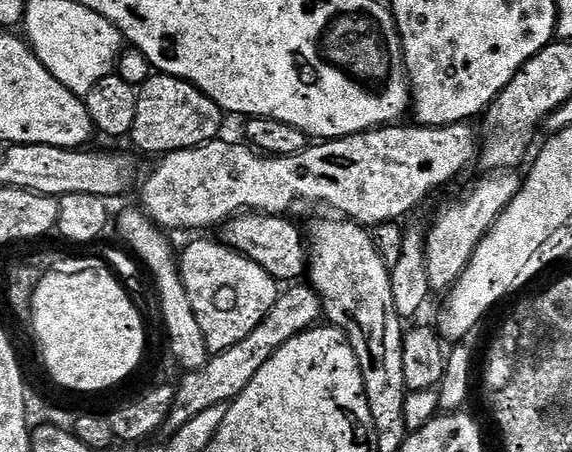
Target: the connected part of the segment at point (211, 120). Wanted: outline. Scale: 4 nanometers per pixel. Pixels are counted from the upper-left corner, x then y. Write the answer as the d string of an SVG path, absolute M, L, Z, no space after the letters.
M157 72L146 77L145 81L140 83L137 91L137 111L135 112L131 141L143 153L157 154L156 156L174 154L177 150L194 150L196 146L214 141L220 135L217 133L221 130L221 118L223 119L222 110L217 107L215 100L208 98L202 90L195 88L190 82L185 82L181 78Z

